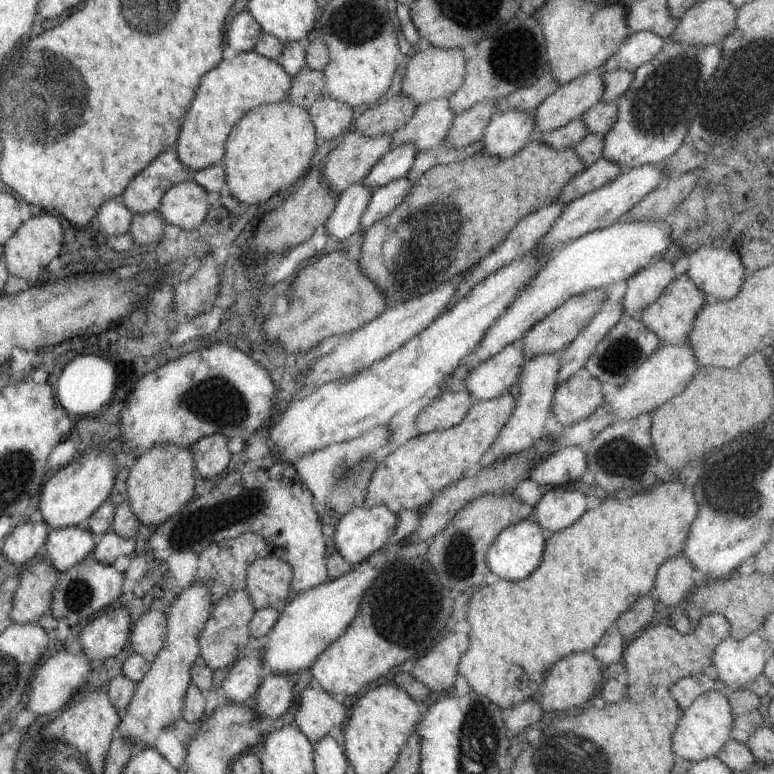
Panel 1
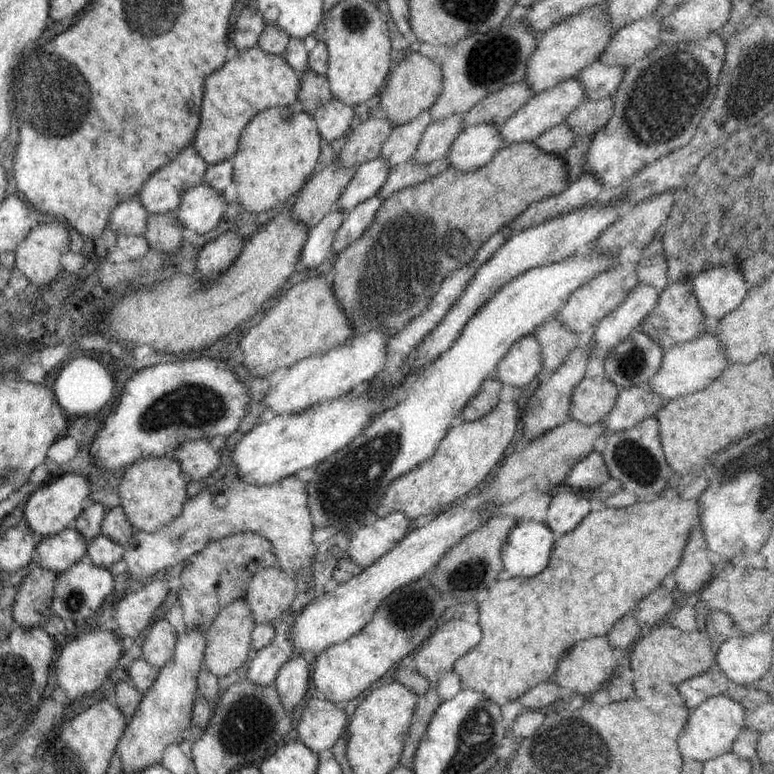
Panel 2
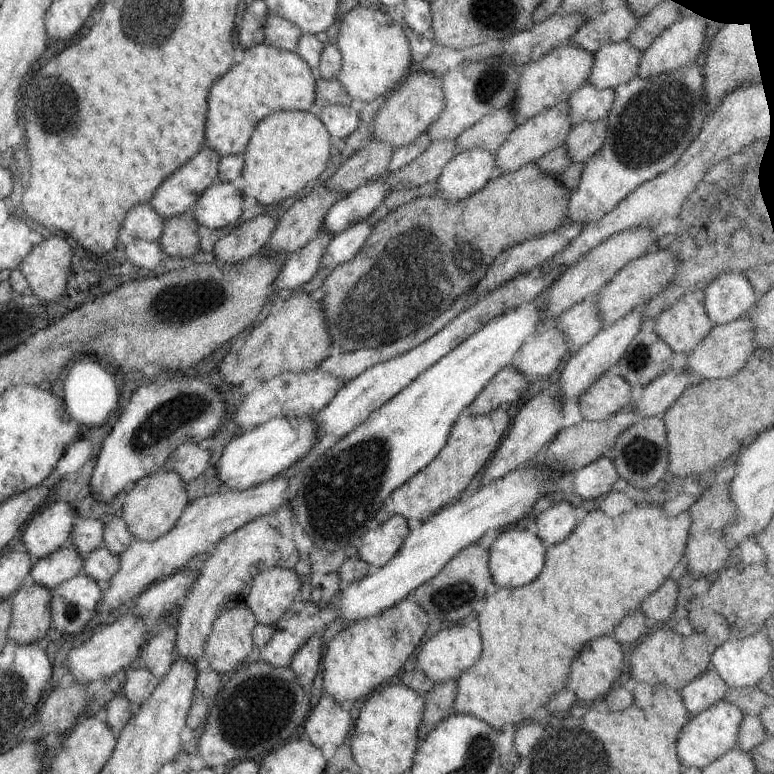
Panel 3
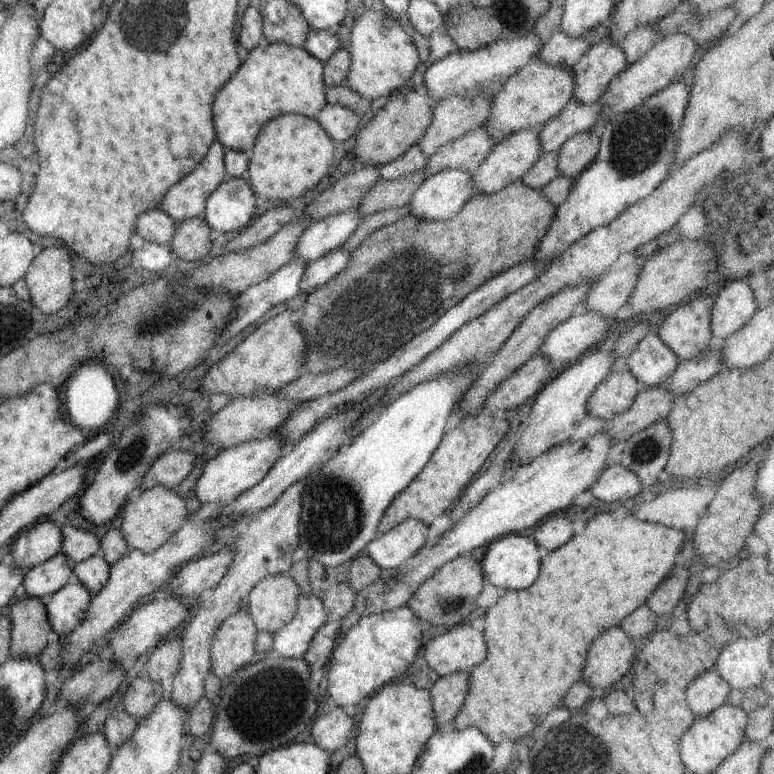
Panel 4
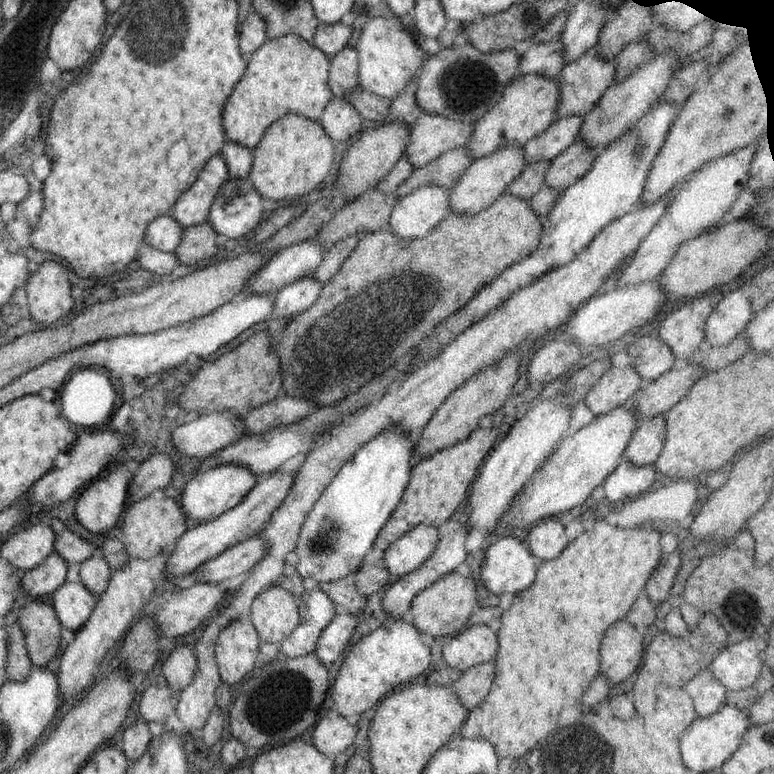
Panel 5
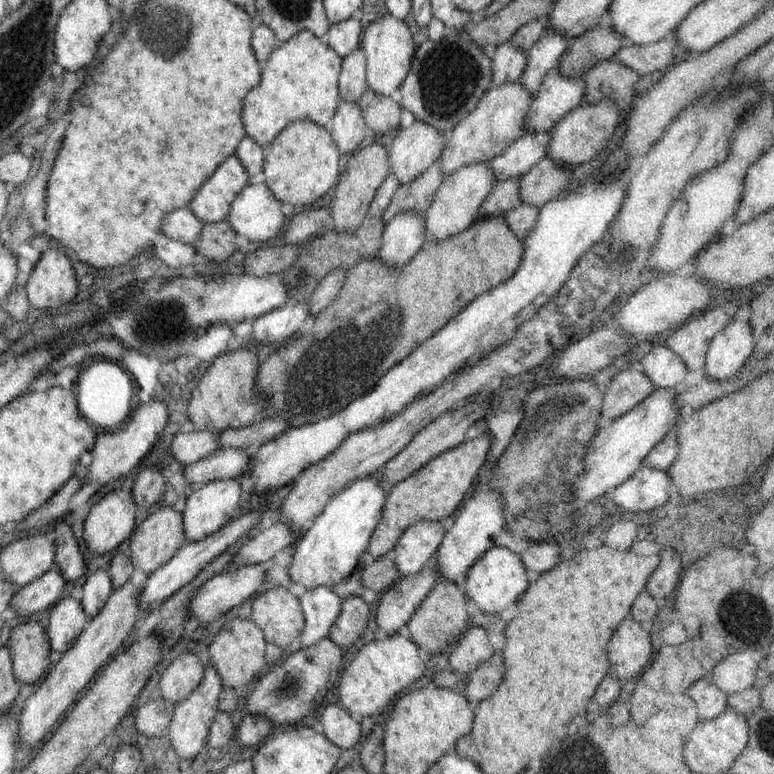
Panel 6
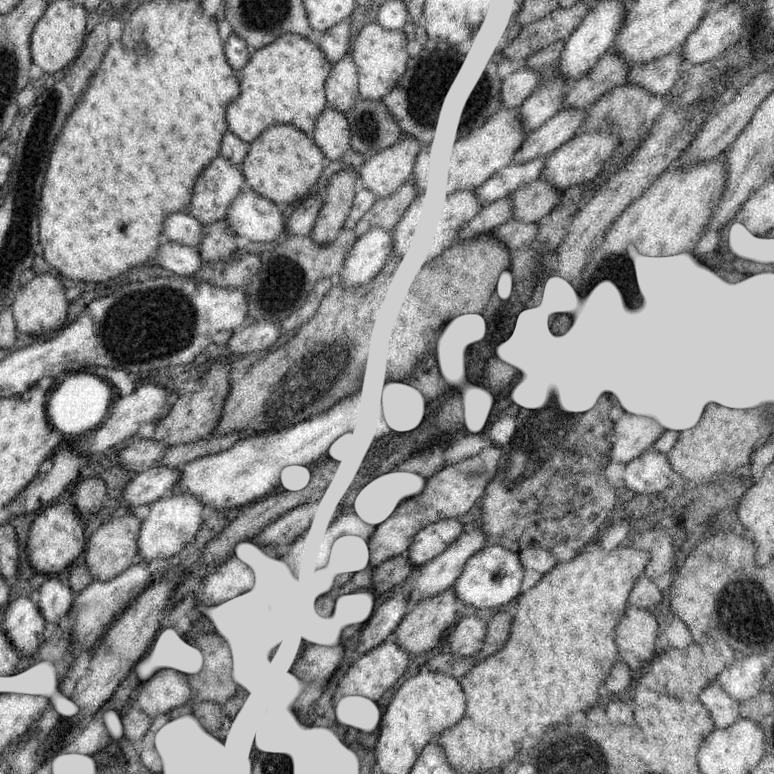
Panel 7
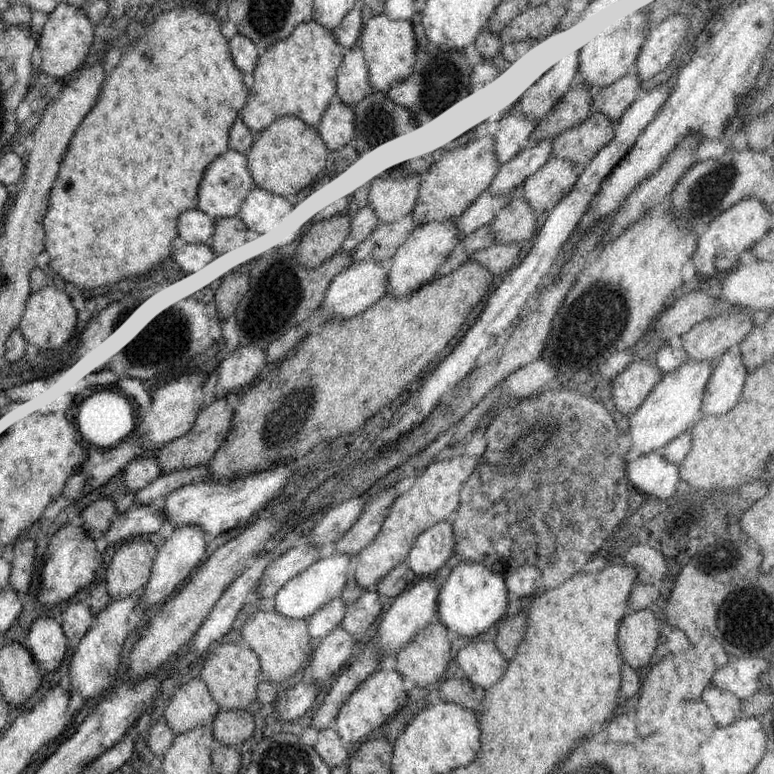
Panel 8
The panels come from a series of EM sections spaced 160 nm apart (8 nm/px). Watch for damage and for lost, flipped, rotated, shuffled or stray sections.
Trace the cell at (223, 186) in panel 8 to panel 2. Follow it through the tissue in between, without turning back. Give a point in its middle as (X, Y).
(162, 192)

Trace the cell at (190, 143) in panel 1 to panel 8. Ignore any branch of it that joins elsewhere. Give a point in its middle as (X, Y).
(296, 78)

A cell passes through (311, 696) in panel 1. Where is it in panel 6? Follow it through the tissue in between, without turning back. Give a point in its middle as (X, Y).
(336, 725)

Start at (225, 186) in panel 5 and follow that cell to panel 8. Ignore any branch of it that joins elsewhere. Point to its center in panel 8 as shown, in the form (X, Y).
(269, 215)

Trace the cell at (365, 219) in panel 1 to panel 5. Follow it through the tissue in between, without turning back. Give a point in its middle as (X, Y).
(295, 298)

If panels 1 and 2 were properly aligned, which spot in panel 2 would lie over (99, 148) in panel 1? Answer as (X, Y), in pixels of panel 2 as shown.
(102, 143)

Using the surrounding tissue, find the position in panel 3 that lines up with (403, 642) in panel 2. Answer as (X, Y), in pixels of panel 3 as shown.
(403, 645)

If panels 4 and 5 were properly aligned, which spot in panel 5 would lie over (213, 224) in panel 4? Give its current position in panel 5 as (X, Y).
(209, 228)

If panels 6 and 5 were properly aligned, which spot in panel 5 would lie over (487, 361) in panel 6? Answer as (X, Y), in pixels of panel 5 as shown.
(486, 357)

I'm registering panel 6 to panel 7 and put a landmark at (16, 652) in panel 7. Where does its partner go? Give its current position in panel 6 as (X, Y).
(45, 659)

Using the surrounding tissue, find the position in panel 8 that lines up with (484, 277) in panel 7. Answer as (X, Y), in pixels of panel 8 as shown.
(489, 283)

